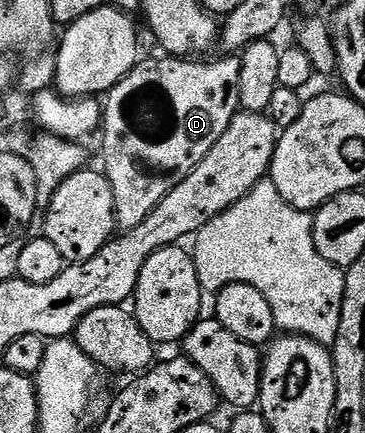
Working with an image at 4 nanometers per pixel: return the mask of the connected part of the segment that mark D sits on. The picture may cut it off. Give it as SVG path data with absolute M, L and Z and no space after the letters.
M186 57L143 58L105 96L102 135L102 159L106 162L104 174L112 185L114 218L117 226L129 229L140 225L176 185L204 161L204 157L224 137L224 129L239 114L241 58L222 57L215 63L190 63Z

